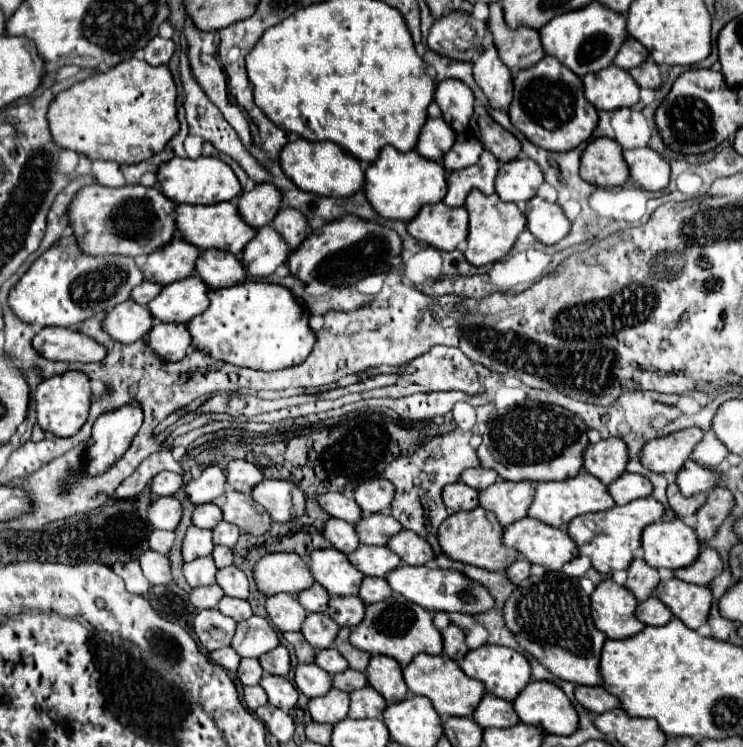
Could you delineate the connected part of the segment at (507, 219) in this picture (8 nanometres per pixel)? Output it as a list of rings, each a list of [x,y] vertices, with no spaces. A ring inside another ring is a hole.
[[[472,190],[468,194],[464,206],[470,214],[468,240],[466,240],[466,250],[464,250],[466,260],[474,266],[484,266],[484,264],[502,260],[510,252],[510,248],[516,242],[518,234],[526,228],[526,218],[520,212],[520,208],[514,202],[502,202],[496,194],[484,196],[478,190]]]

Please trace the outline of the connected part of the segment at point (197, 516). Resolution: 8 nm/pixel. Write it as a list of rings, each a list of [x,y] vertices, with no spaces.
[[[212,502],[196,506],[196,510],[192,514],[192,522],[198,528],[216,528],[216,524],[222,522],[220,506],[218,504],[212,504]]]

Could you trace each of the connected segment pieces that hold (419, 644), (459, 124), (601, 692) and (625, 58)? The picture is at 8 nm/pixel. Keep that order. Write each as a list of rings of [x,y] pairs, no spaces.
[[[390,596],[384,602],[370,604],[366,610],[366,618],[352,630],[350,642],[354,648],[370,652],[370,654],[384,654],[400,664],[410,664],[414,656],[420,652],[426,654],[442,654],[442,636],[440,630],[432,622],[432,614],[418,604],[412,604],[410,600],[404,600],[404,596]]]
[[[442,80],[436,84],[434,102],[442,110],[442,118],[456,130],[462,132],[474,112],[474,94],[460,80]]]
[[[578,686],[576,700],[592,714],[604,714],[612,708],[620,708],[620,700],[612,696],[604,686]]]
[[[626,38],[624,44],[620,46],[620,52],[614,56],[614,66],[622,68],[622,70],[630,70],[638,64],[642,64],[648,58],[648,50],[636,40],[636,38]]]

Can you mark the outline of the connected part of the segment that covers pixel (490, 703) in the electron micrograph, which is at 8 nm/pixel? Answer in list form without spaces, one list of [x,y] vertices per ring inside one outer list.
[[[484,694],[482,702],[478,704],[474,712],[474,720],[482,728],[490,728],[490,726],[510,728],[520,722],[516,716],[514,704],[510,700],[500,700],[498,696],[488,696],[488,694]]]

